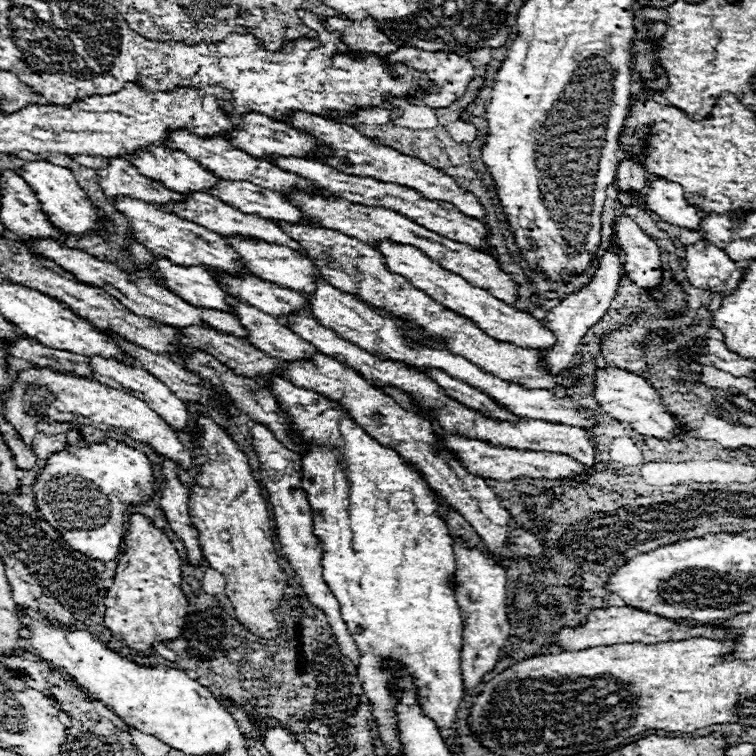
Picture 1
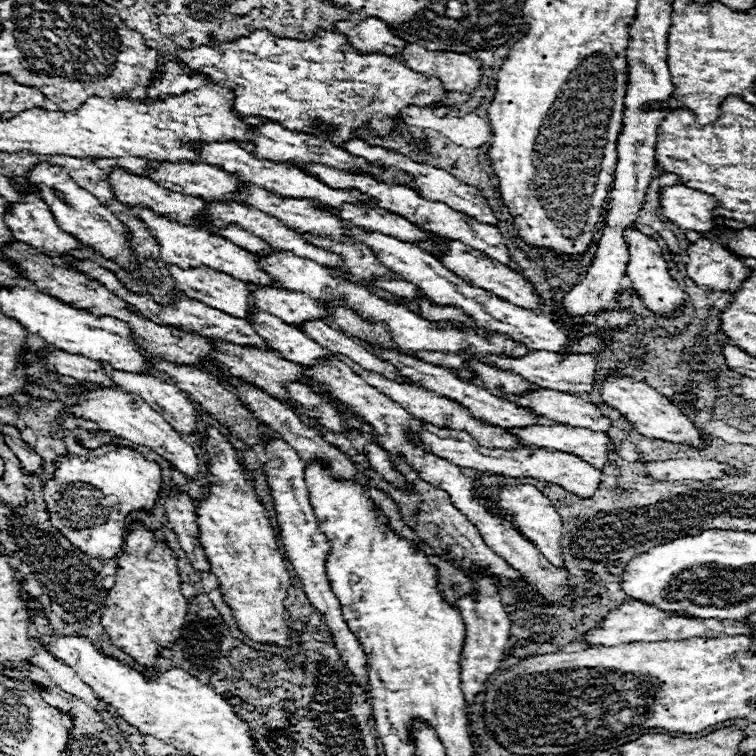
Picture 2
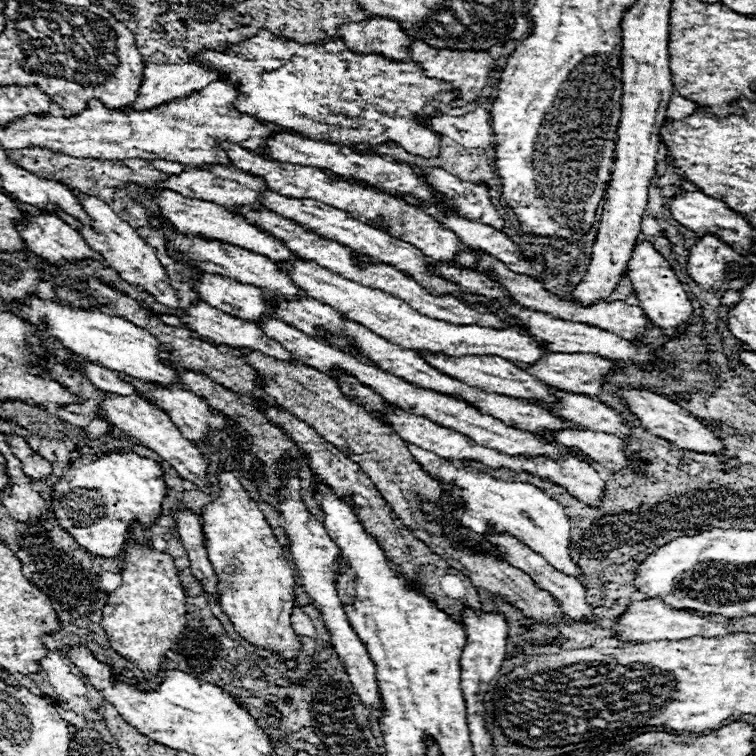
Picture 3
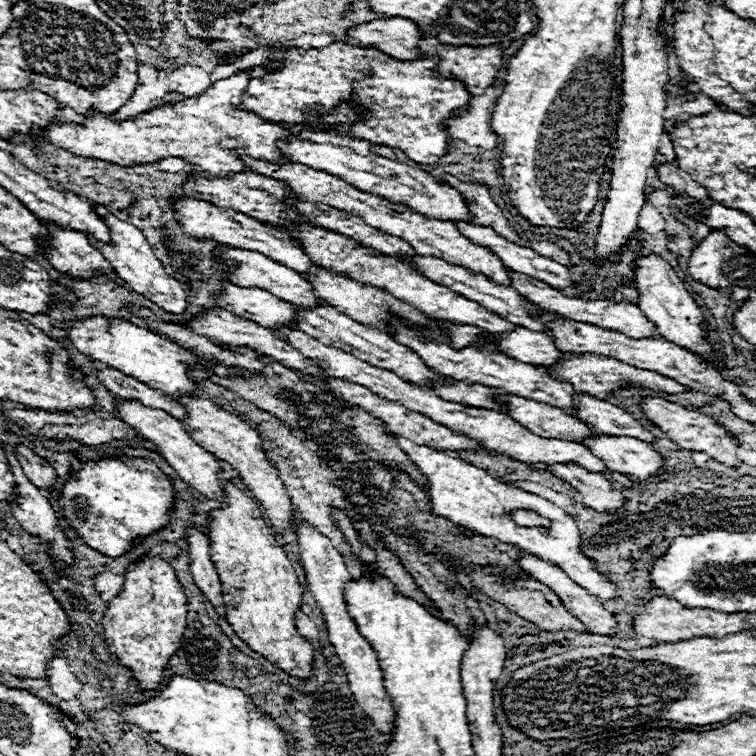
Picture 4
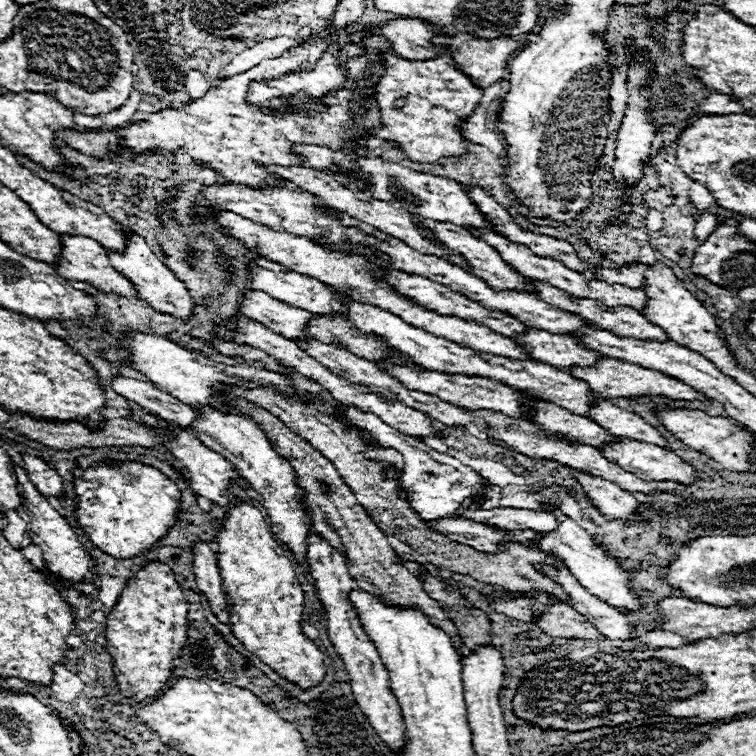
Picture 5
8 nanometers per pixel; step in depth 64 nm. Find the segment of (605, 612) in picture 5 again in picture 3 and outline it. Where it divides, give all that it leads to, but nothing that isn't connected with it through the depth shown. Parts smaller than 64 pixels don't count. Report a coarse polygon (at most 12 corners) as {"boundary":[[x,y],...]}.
{"boundary":[[486,536],[508,564],[578,622],[596,620],[586,588],[508,536]]}

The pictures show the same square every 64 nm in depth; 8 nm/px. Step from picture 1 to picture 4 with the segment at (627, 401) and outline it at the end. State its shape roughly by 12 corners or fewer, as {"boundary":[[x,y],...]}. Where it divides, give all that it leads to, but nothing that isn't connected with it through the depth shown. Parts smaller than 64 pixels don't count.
{"boundary":[[644,398],[652,424],[680,448],[740,468],[738,440],[696,410]]}

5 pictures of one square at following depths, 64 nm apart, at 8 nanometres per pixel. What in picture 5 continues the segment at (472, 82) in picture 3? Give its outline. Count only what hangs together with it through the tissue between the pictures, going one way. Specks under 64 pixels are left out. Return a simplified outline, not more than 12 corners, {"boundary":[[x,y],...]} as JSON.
{"boundary":[[440,36],[456,66],[480,88],[506,76],[508,58],[520,48],[504,36]]}

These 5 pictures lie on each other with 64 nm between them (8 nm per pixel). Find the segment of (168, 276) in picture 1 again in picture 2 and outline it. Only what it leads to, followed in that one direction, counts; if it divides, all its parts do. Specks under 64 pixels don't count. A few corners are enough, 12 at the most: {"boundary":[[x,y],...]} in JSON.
{"boundary":[[168,268],[192,300],[248,318],[246,282],[210,268]]}

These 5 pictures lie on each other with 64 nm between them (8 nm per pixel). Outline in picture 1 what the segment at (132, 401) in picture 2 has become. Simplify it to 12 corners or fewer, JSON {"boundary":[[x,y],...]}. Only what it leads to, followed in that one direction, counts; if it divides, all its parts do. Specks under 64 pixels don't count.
{"boundary":[[50,368],[22,370],[56,402],[38,412],[152,446],[184,470],[192,452],[144,400]]}

